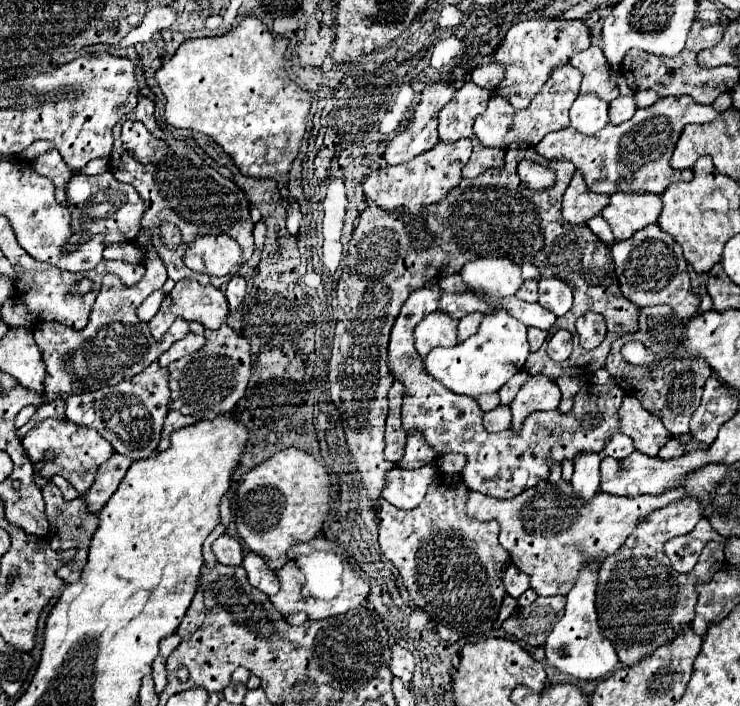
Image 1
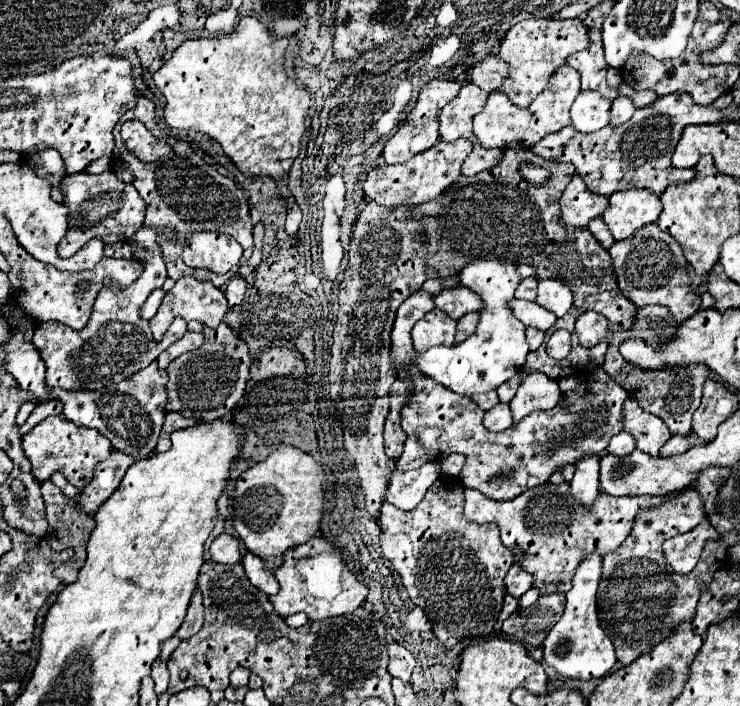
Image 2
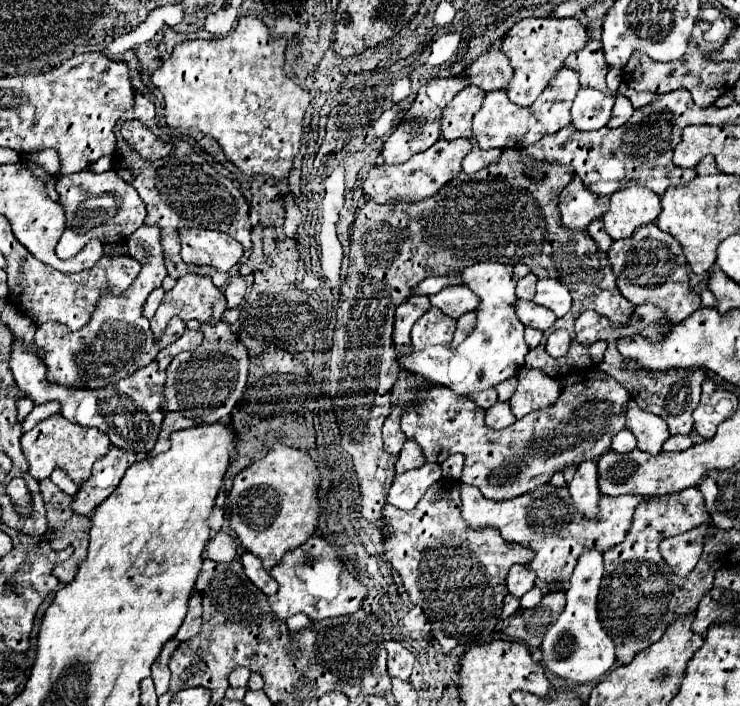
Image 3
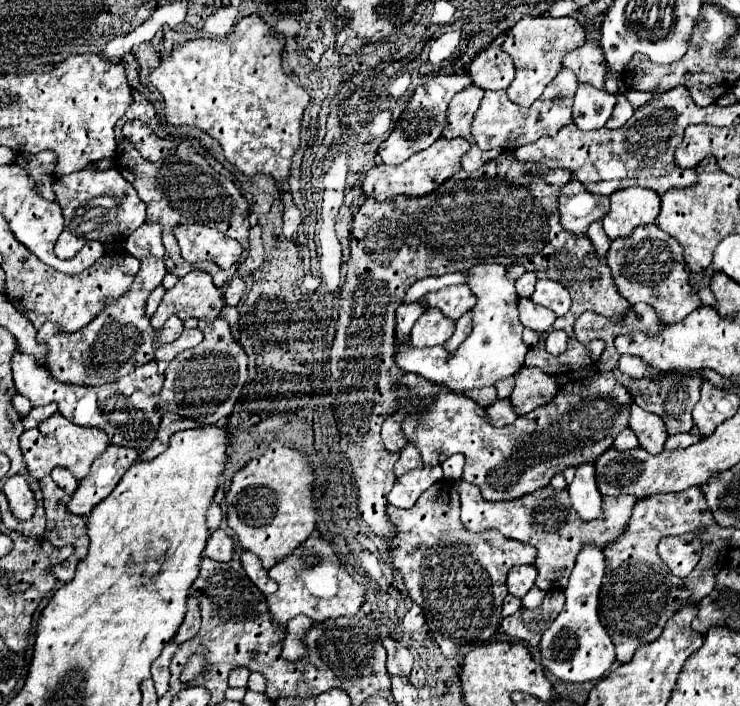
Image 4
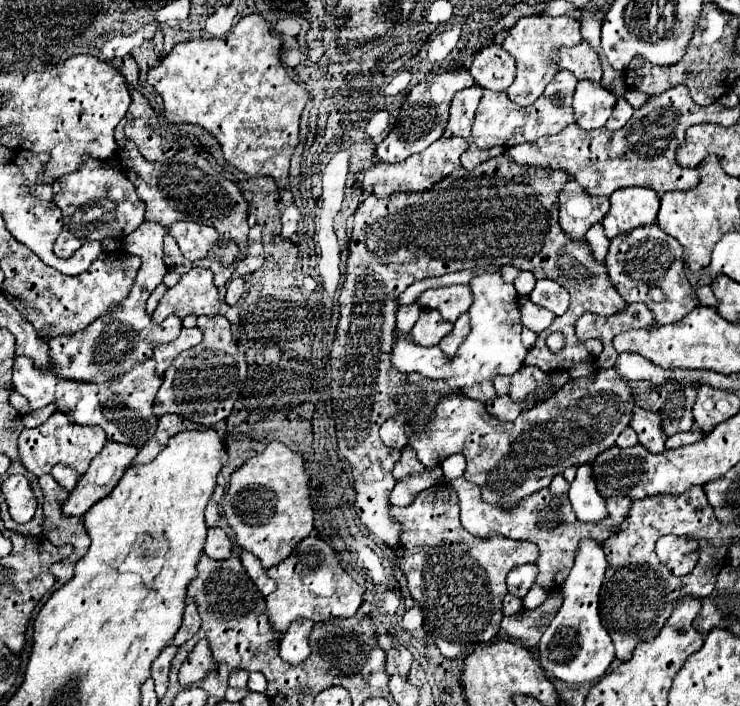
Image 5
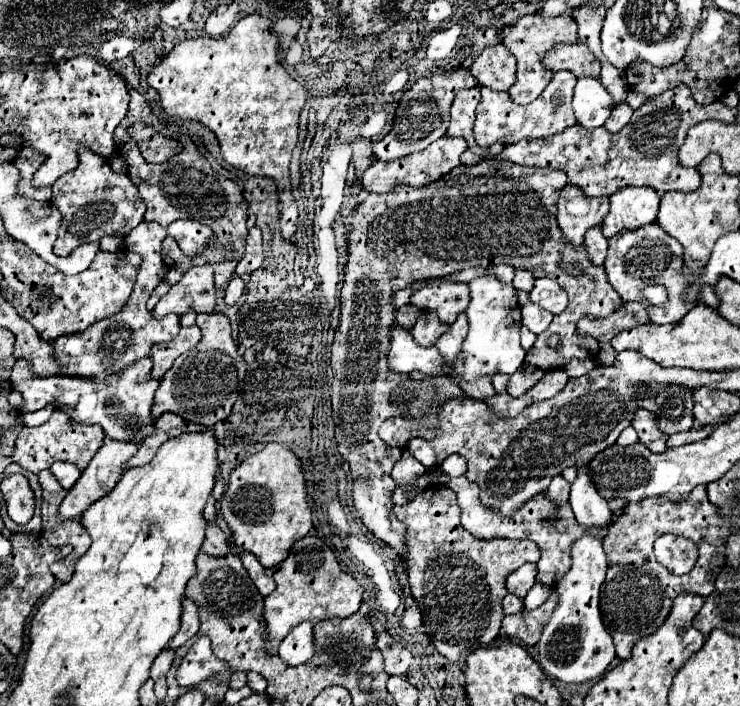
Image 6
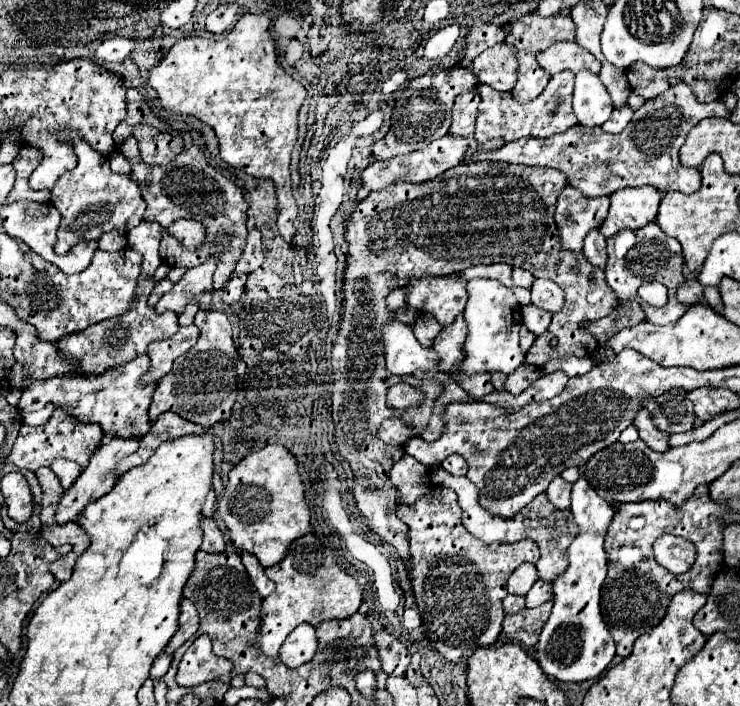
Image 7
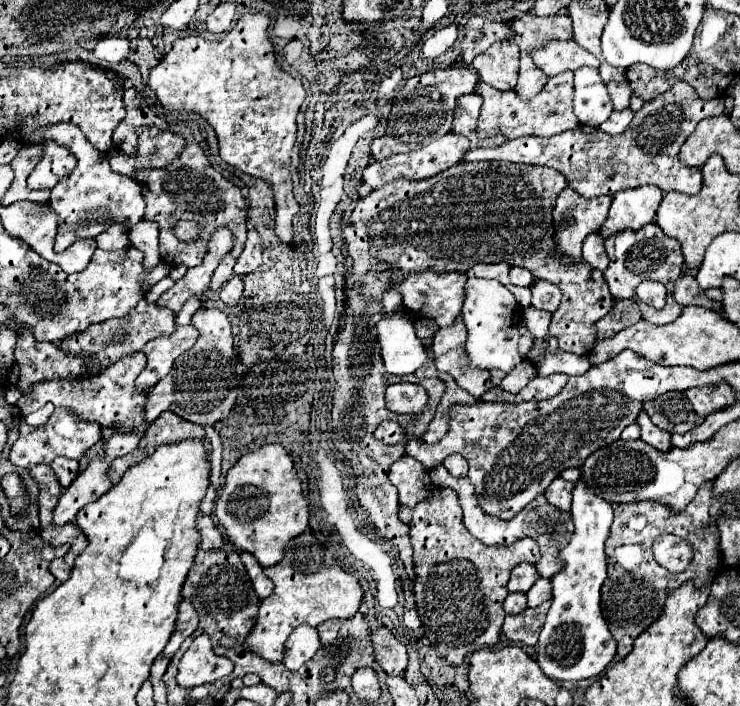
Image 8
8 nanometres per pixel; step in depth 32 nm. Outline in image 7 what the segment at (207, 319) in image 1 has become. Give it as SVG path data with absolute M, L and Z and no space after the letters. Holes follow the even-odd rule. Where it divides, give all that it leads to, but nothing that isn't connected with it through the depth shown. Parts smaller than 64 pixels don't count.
M210 256L202 266L190 268L186 270L186 274L180 278L180 282L174 284L174 288L170 292L166 292L158 304L156 310L164 312L164 310L172 310L176 314L180 314L184 310L184 306L188 302L198 302L202 310L210 308L212 302L212 274L216 270L218 258Z

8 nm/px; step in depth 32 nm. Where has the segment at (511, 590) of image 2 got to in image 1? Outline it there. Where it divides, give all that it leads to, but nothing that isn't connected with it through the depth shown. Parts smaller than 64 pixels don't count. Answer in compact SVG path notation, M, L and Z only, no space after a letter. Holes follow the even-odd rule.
M514 564L504 572L504 586L506 586L506 592L514 598L520 598L524 590L530 588L530 576L520 572Z

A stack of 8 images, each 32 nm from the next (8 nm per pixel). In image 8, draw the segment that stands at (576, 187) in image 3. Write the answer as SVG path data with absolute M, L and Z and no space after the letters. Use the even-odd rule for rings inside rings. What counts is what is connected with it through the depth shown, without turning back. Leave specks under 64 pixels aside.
M564 188L558 196L558 202L556 202L556 208L552 212L552 218L554 218L554 228L556 228L556 236L554 236L554 242L556 242L556 254L558 256L568 256L570 260L578 262L580 260L580 248L582 248L582 242L588 234L592 232L598 232L600 226L604 224L606 216L608 216L608 210L610 210L610 196L598 196L598 198L582 198L578 192L574 192L572 188Z

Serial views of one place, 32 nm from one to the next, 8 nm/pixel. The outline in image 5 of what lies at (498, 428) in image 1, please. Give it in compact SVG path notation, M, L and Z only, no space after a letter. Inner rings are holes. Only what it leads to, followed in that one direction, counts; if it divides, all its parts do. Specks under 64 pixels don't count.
M504 394L504 396L496 396L496 400L492 400L492 404L486 404L486 408L498 420L508 422L508 420L516 420L516 416L524 410L524 402L514 402L508 394Z

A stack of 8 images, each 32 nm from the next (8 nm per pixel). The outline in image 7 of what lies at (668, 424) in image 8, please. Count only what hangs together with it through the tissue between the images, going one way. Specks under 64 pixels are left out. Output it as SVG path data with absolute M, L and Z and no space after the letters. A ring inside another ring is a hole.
M684 390L664 392L660 398L644 402L644 408L650 412L654 424L668 434L688 432L696 420L692 402L686 398Z

